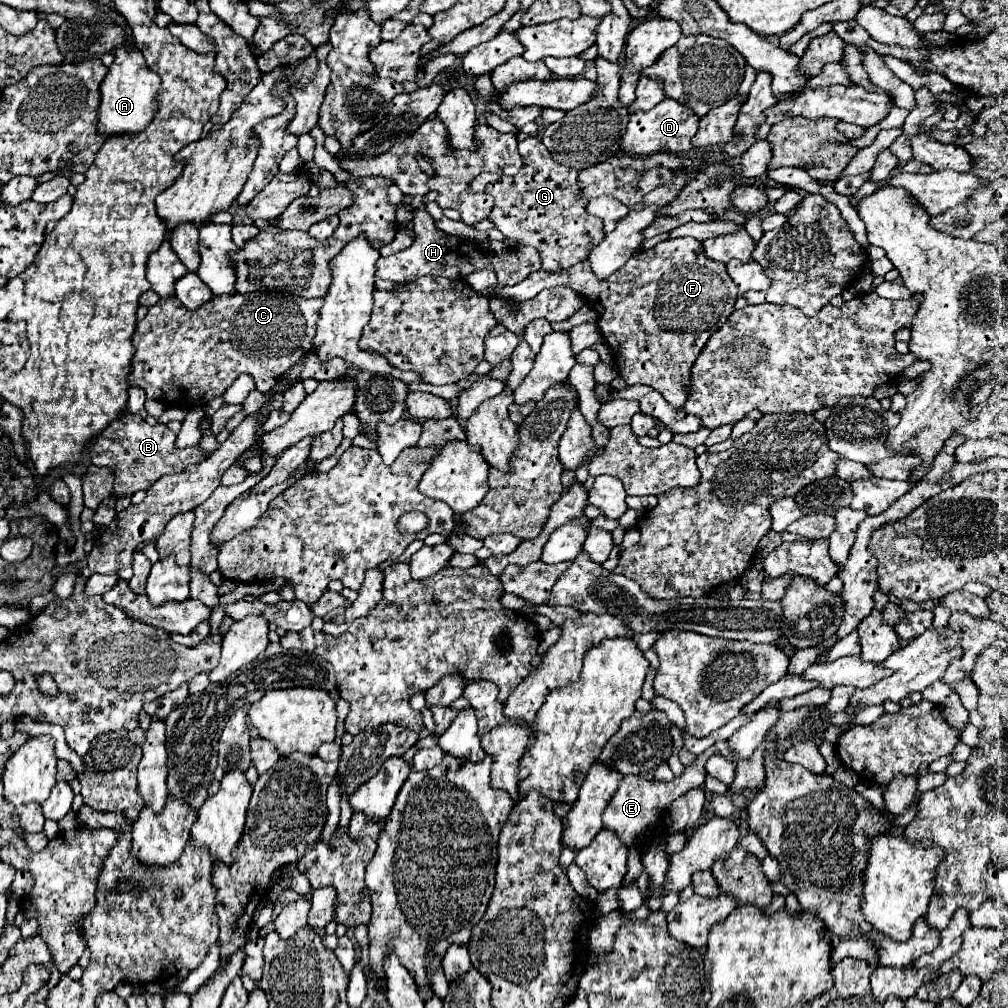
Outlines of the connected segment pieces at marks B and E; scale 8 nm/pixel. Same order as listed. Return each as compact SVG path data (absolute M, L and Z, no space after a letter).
M123 413L119 419L111 421L103 433L97 435L97 439L91 445L91 463L97 467L109 467L115 475L113 483L113 497L125 497L133 495L137 491L147 491L159 477L173 475L177 471L183 471L189 465L201 463L209 459L209 455L199 447L177 447L175 445L177 433L173 433L167 425L157 423L149 425L145 419L135 417L131 413Z
M719 741L713 747L709 747L707 751L703 751L701 755L695 757L695 761L683 769L681 777L675 777L669 783L659 783L659 781L647 781L645 777L623 777L619 783L617 793L611 797L609 805L603 811L603 829L613 829L613 833L627 845L631 847L639 835L645 835L645 831L649 827L657 827L657 823L662 821L661 815L665 815L665 809L669 807L669 803L673 803L677 797L685 795L687 791L701 787L705 781L705 763L709 757L713 757L715 753L719 753L721 757L735 761L735 751L729 747L727 741Z

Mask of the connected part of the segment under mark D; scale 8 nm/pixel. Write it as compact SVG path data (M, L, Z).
M663 99L649 111L631 113L627 133L623 135L623 153L629 155L655 155L655 153L673 153L687 155L693 149L693 137L699 129L699 117L687 105L679 105L675 99Z

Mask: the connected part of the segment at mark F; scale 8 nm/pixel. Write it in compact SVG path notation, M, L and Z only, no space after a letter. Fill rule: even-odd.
M687 237L667 239L663 243L657 243L651 249L635 253L621 269L617 269L605 279L597 277L591 271L589 261L581 261L579 265L565 269L563 273L547 273L541 269L533 273L531 277L527 277L525 281L521 281L519 285L515 285L515 289L503 289L503 293L507 293L507 297L515 297L517 301L525 301L525 299L533 299L543 289L553 289L559 285L581 293L587 299L587 303L597 311L601 335L613 351L615 367L619 375L623 377L623 381L627 385L639 383L639 385L649 385L657 389L677 409L681 409L683 401L687 399L687 393L683 391L683 387L689 381L691 365L699 357L711 333L727 321L739 297L739 289L727 275L725 263L719 263L719 261L715 263L707 259L703 253L701 241L687 239Z

